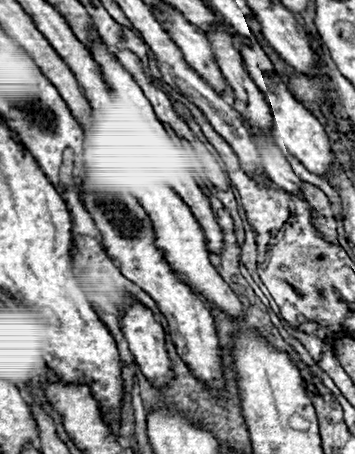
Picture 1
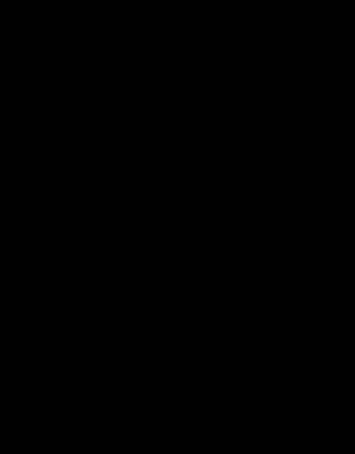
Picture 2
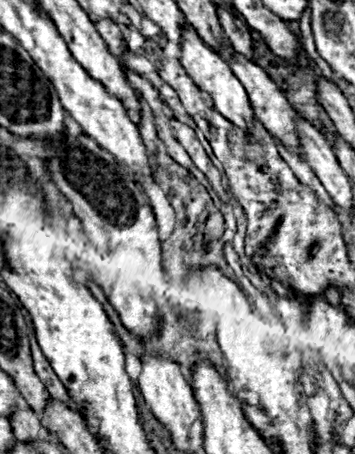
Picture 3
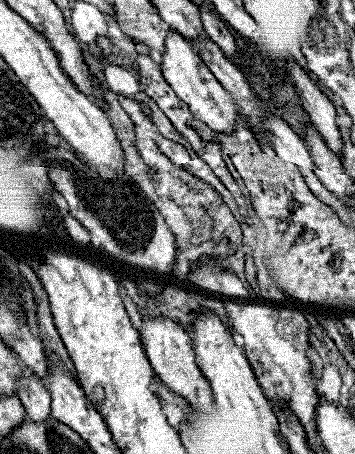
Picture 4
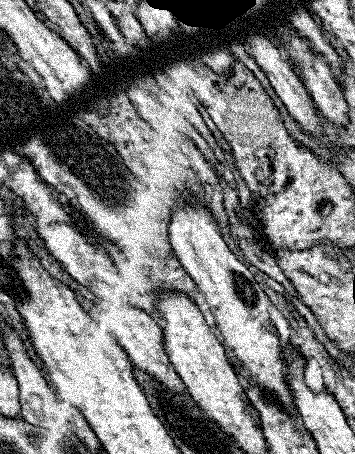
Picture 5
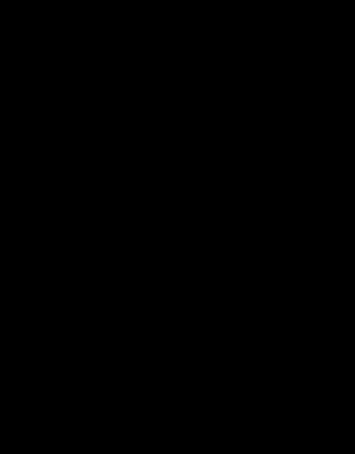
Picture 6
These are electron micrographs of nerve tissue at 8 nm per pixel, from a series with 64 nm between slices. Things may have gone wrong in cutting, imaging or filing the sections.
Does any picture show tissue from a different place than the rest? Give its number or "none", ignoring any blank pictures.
none

